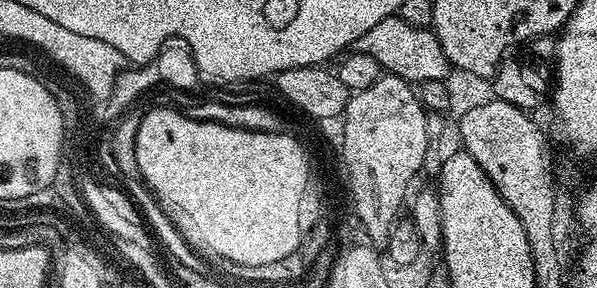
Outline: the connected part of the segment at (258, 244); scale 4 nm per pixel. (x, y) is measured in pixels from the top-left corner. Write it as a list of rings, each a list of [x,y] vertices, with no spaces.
[[[170,106],[170,108],[156,108],[153,110],[153,112],[150,112],[150,110],[144,112],[141,125],[137,130],[137,162],[138,170],[140,171],[143,183],[147,185],[151,193],[155,196],[156,200],[158,200],[161,205],[167,206],[169,209],[171,209],[170,207],[177,208],[177,210],[180,211],[186,219],[188,219],[188,224],[194,231],[196,231],[197,238],[200,239],[201,242],[204,243],[214,255],[221,256],[223,259],[222,261],[229,264],[241,264],[246,268],[249,268],[250,266],[262,266],[266,262],[275,262],[277,258],[286,258],[286,254],[290,254],[295,248],[297,248],[299,242],[297,239],[297,231],[300,228],[301,222],[300,207],[302,206],[302,198],[304,197],[302,194],[302,189],[304,189],[304,160],[302,158],[298,158],[298,149],[295,147],[295,144],[284,142],[280,137],[271,133],[252,132],[249,129],[236,129],[216,123],[197,123],[194,118],[188,116],[183,111],[177,110],[175,107]]]

